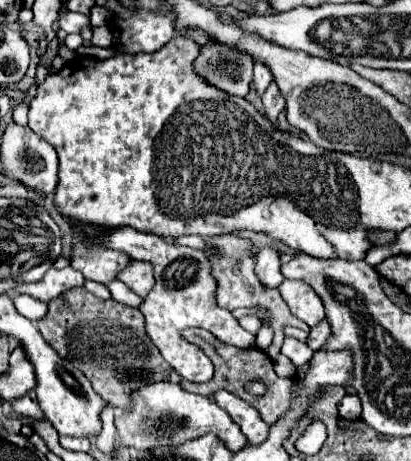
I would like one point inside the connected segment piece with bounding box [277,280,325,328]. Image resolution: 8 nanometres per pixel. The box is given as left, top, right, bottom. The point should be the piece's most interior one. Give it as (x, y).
(304, 304)

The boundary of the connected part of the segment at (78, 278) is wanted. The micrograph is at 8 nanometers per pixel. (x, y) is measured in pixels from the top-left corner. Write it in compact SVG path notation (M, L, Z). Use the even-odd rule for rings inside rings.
M67 266L63 270L51 268L45 272L45 276L39 282L17 286L15 292L17 294L29 294L41 302L49 302L49 300L61 296L65 290L71 290L71 288L83 286L83 284L85 284L85 276L77 270L73 270L71 266Z

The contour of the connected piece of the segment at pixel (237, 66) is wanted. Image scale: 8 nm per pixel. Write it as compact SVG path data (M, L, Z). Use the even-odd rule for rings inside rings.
M213 42L201 48L193 62L195 74L199 74L207 84L245 98L253 82L253 58L247 52L237 50L221 42Z

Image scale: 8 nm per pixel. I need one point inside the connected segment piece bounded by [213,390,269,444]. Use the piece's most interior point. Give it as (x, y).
(249, 420)

